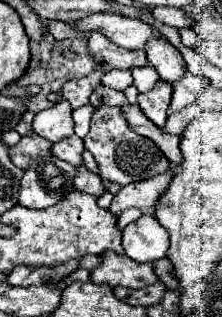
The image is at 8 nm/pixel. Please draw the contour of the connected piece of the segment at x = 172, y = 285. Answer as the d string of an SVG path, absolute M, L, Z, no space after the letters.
M158 259L152 263L154 271L158 273L156 277L168 287L168 289L178 289L178 281L172 277L172 263L168 259Z

